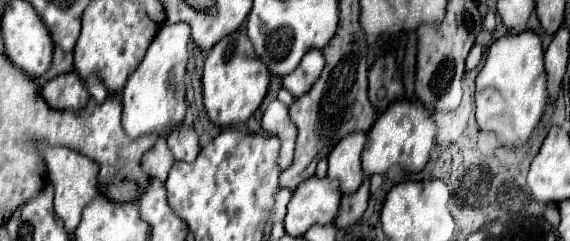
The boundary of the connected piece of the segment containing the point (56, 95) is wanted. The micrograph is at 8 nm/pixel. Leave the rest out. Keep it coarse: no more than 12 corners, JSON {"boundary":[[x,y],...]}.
{"boundary":[[77,73],[47,81],[41,95],[53,109],[79,111],[87,87]]}

